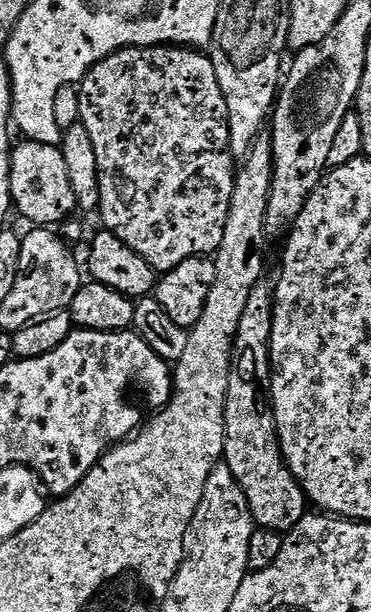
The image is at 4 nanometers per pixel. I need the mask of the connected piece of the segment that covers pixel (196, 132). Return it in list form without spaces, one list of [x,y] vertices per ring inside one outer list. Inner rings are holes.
[[[190,46],[121,48],[112,56],[99,60],[89,69],[78,89],[79,120],[88,128],[99,166],[100,204],[98,209],[101,213],[103,212],[102,227],[116,235],[121,242],[125,242],[126,246],[131,247],[141,258],[147,260],[159,274],[170,274],[177,265],[194,256],[207,258],[218,251],[225,234],[226,219],[229,217],[230,199],[233,198],[236,173],[234,171],[219,172],[230,162],[231,156],[233,157],[232,149],[229,147],[231,140],[227,100],[224,98],[222,90],[219,89],[214,75],[203,76],[202,64],[205,64],[204,53]]]

